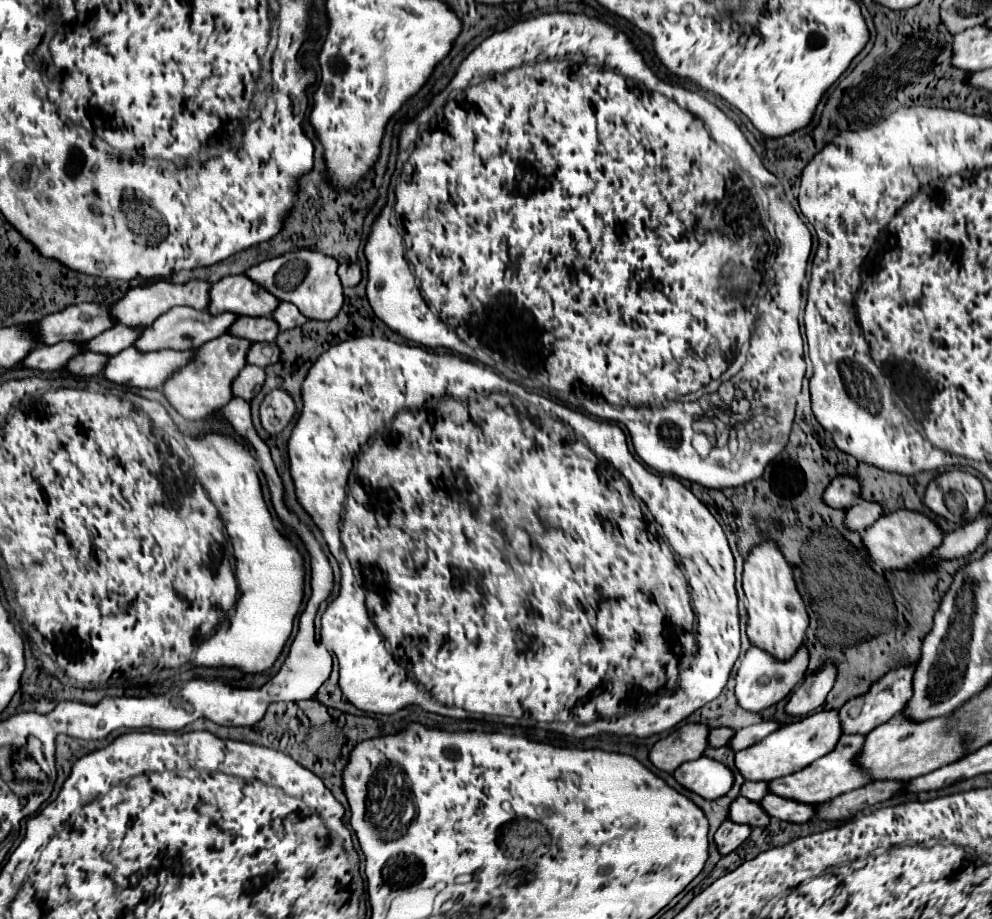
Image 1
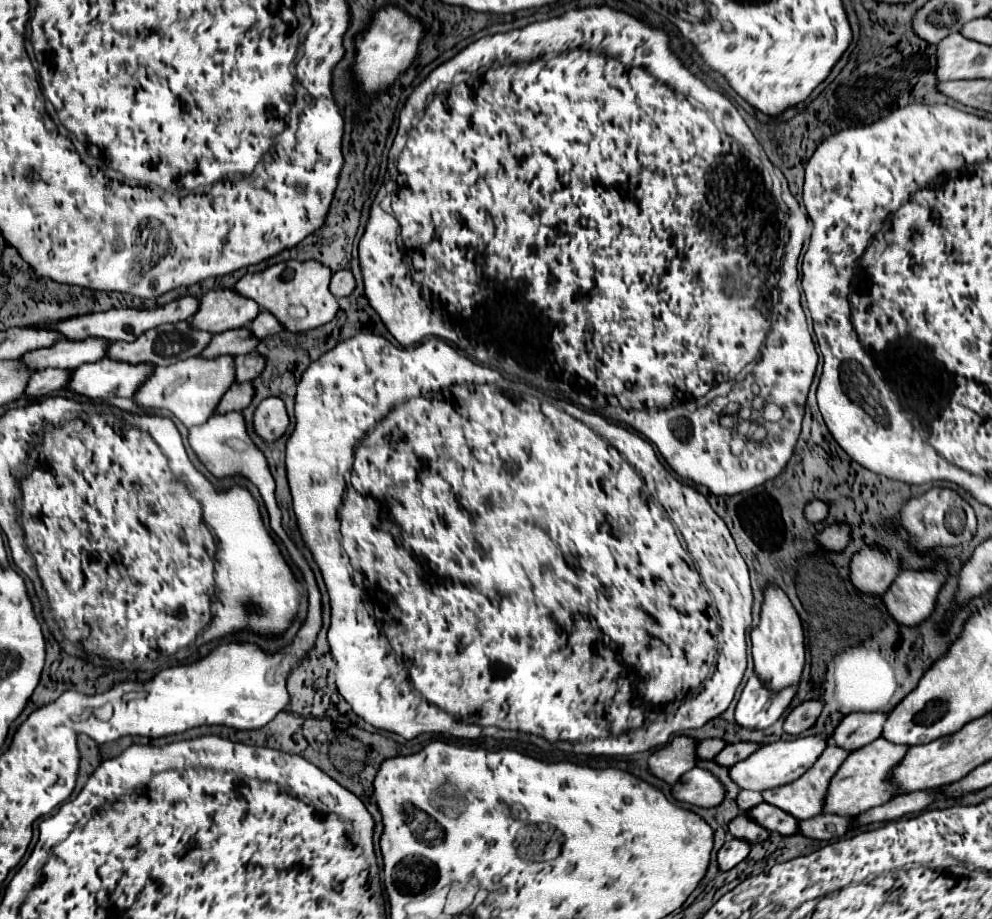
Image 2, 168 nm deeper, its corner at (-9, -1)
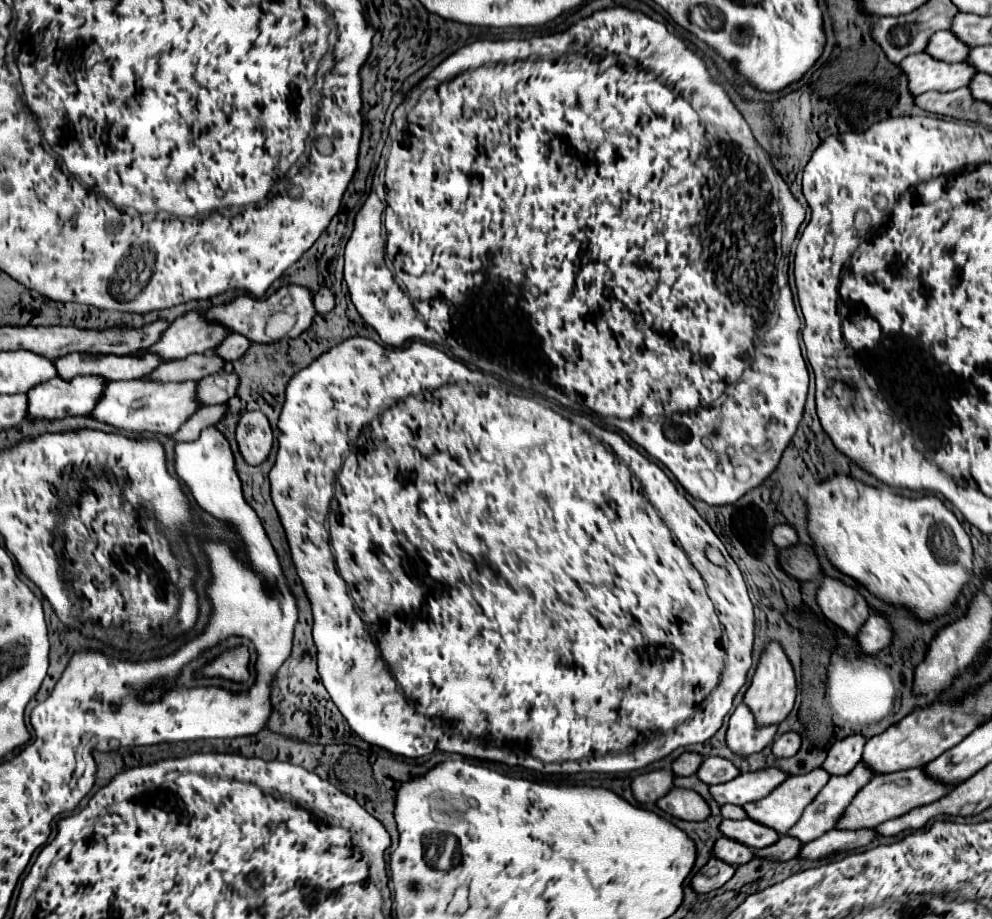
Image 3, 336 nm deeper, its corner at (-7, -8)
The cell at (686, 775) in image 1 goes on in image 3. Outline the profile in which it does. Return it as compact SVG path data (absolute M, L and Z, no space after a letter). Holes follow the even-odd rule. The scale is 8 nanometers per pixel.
M673 788L669 790L659 802L659 810L679 818L679 820L705 820L709 816L709 806L707 802L693 790L683 790L683 788Z

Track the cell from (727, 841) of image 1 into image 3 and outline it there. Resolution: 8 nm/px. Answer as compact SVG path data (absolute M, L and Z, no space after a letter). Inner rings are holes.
M711 858L689 882L689 886L697 892L697 894L707 894L715 888L721 888L731 876L735 874L735 868L721 862L721 860L715 860Z

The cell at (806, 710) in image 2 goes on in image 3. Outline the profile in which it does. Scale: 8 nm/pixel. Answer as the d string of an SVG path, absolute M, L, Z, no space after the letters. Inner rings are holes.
M787 732L787 734L779 736L779 738L775 738L771 750L773 750L773 756L775 756L775 758L789 758L789 756L797 754L799 746L801 746L801 738L799 738L799 734L795 734L795 732Z

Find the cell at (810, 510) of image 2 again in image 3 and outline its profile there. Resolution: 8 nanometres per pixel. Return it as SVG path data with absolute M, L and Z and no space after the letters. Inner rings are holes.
M787 524L775 526L775 528L771 530L771 542L773 542L779 550L789 548L789 546L797 544L797 532L795 532L791 526L787 526Z

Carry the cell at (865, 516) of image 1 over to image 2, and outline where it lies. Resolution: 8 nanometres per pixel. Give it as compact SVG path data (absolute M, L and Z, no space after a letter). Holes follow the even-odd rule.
M837 523L827 525L819 533L819 543L825 545L825 549L831 549L831 551L843 551L851 543L849 525L837 525Z

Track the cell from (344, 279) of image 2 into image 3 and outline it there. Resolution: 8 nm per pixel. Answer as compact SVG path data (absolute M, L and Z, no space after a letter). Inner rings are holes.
M321 288L315 296L313 296L313 304L315 304L315 310L317 314L323 314L323 312L329 312L333 306L335 306L335 300L333 300L333 292L329 288Z

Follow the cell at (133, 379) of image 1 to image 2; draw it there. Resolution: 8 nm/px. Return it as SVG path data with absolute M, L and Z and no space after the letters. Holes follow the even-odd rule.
M101 359L77 367L67 387L89 399L133 397L153 369L155 365L125 365L123 361Z

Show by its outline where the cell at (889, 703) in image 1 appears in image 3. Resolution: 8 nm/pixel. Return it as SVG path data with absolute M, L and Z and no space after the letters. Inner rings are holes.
M849 736L841 742L835 742L827 754L827 760L823 762L823 768L831 776L843 776L851 772L861 760L863 746L865 746L863 736Z

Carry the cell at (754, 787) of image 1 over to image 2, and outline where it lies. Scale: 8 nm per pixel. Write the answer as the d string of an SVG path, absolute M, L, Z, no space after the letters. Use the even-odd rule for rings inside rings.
M741 791L737 795L737 805L741 811L749 811L759 803L761 803L761 793L757 793L757 791Z

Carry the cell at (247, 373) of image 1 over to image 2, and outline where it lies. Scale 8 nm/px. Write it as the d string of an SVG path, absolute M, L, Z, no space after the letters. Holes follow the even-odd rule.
M233 383L231 389L223 395L217 413L229 411L243 411L255 397L255 387L251 383Z

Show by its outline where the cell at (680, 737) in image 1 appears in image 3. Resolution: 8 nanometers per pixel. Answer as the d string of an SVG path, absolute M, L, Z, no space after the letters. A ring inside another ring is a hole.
M653 770L649 774L647 772L639 774L631 782L631 790L639 804L651 804L671 790L671 780L673 780L671 770Z

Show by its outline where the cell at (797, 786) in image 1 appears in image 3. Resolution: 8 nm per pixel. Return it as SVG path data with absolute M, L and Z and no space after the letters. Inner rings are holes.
M815 768L809 774L803 776L789 776L783 784L779 784L777 788L773 788L773 792L757 802L751 804L743 804L743 810L747 812L747 816L767 828L773 828L777 834L785 834L787 828L791 828L803 814L803 808L819 794L819 790L827 784L829 774L823 768Z

